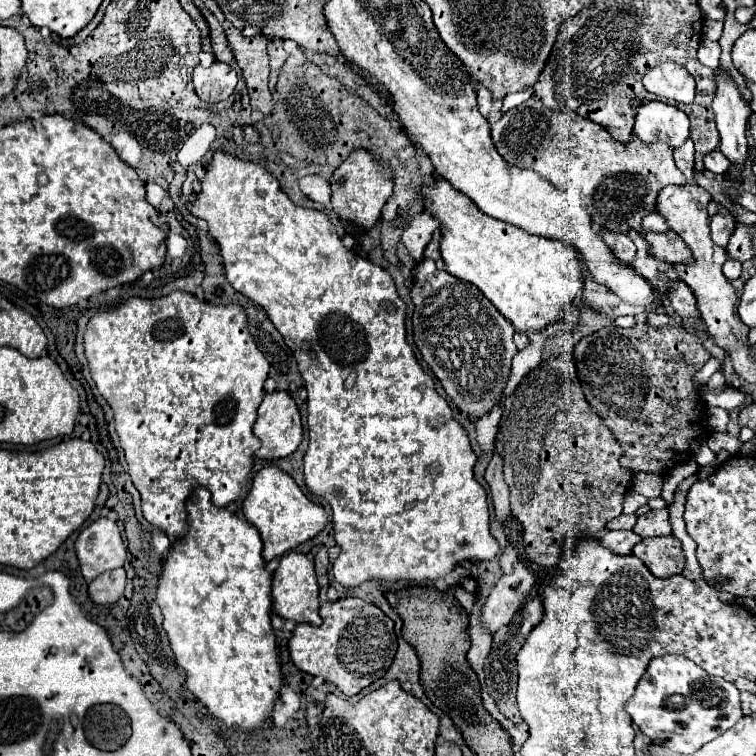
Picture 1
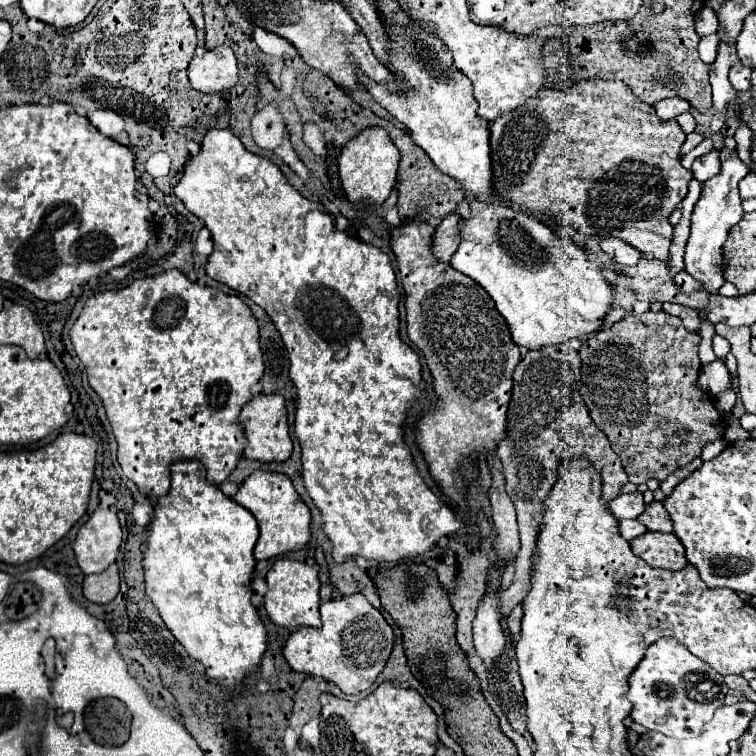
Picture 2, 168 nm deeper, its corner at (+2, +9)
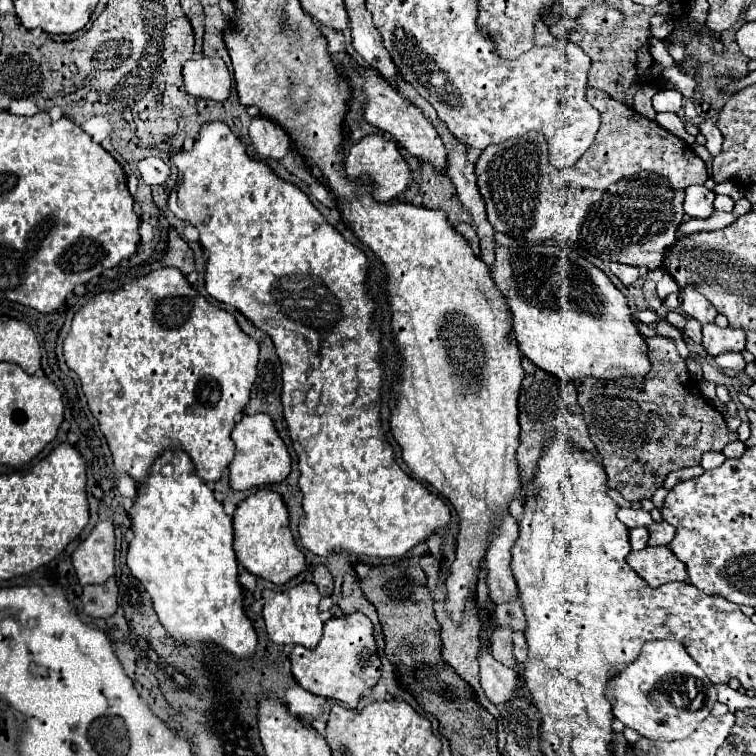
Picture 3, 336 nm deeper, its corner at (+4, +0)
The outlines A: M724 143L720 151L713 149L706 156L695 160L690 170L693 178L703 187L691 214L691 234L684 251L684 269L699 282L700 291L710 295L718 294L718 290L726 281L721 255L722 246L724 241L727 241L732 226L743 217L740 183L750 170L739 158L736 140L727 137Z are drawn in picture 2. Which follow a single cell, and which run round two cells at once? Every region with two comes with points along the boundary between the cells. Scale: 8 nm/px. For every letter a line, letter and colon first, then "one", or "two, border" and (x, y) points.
A: two, border (720, 151), (719, 171), (703, 185)

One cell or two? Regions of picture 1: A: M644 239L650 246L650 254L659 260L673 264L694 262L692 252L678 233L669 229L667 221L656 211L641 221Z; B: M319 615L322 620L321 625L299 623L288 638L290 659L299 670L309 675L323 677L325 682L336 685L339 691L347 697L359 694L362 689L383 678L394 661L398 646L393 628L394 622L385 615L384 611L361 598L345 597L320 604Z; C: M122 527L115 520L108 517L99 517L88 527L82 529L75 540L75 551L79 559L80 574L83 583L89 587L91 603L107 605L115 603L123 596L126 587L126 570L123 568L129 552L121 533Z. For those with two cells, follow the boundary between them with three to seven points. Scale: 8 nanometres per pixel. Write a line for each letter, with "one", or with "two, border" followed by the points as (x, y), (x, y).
A: two, border (670, 230), (668, 229), (663, 232), (649, 231), (643, 234)
B: one
C: two, border (122, 568), (112, 568), (96, 576), (86, 584)

